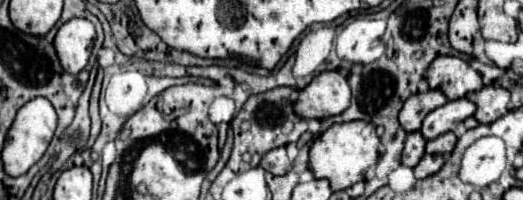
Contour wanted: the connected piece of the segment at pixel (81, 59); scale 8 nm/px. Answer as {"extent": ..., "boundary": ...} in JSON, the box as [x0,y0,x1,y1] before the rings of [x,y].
{"extent":[54,19,96,75],"boundary":[[[70,19],[58,29],[54,47],[66,73],[76,75],[86,67],[92,53],[94,37],[96,29],[88,19]]]}

